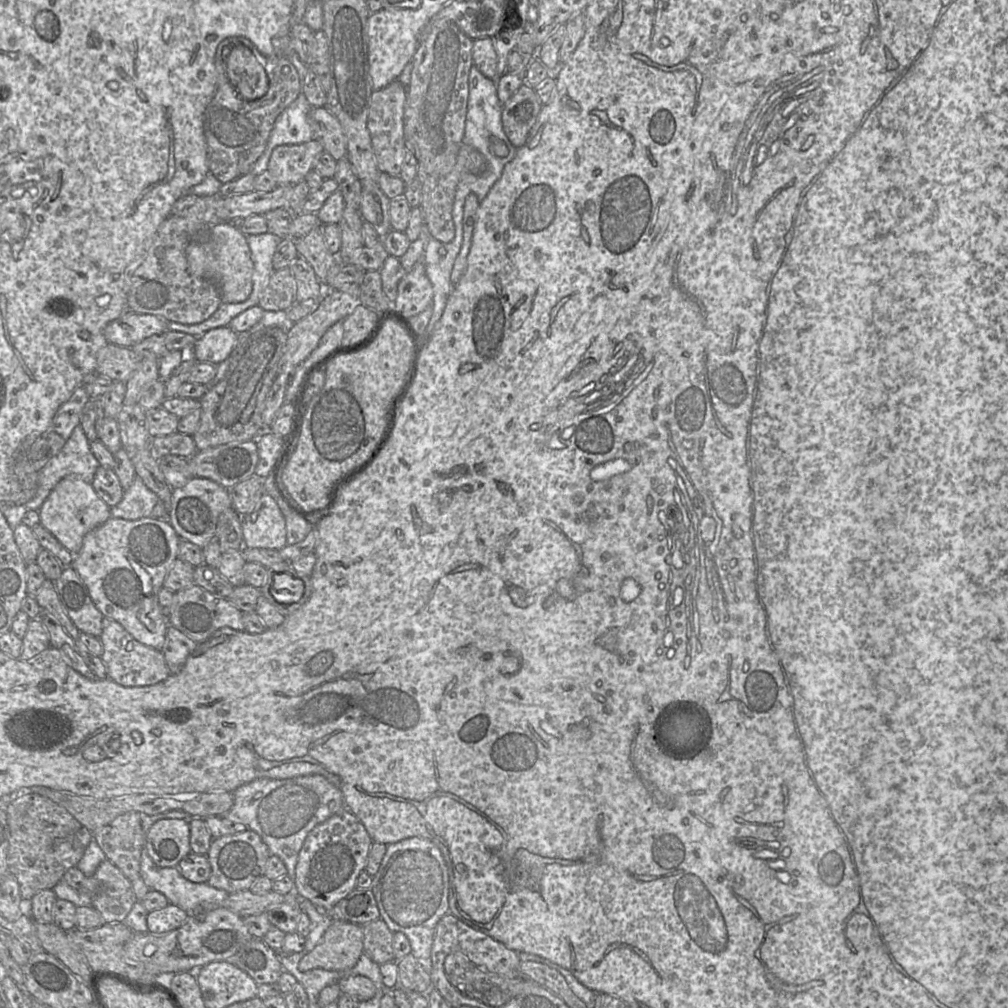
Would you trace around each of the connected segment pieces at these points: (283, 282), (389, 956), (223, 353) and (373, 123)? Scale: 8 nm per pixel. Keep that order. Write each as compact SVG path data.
M286 268L275 270L261 293L258 306L265 311L289 309L296 303L296 280Z
M378 919L362 926L364 954L378 964L394 960L393 932L385 921Z
M228 326L215 328L196 339L190 355L196 362L217 366L232 354L237 343L238 334Z
M398 80L388 86L374 90L371 95L367 127L372 146L381 173L399 176L406 154L406 138L404 133L404 107L407 98L407 87Z

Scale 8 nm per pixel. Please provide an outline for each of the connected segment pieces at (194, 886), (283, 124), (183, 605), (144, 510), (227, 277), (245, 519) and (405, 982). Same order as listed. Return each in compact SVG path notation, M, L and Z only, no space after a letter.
M145 847L141 854L141 878L149 889L161 892L170 904L186 911L190 916L202 903L219 904L229 893L208 883L194 883L181 875L177 867L160 867L149 857Z
M301 93L277 118L266 149L251 169L256 177L268 170L273 150L281 145L296 145L315 139L309 122L311 106Z
M191 585L174 593L172 611L167 621L169 626L175 627L196 644L199 644L223 627L244 631L242 615L243 613L228 599L217 597L198 585Z
M136 477L131 486L124 491L121 501L110 507L110 515L112 518L125 520L150 517L158 502L158 496L144 484L141 478Z
M218 222L199 232L186 248L190 273L212 281L219 289L222 302L241 303L253 289L254 263L246 236L229 222Z
M266 492L255 509L241 517L243 547L280 550L287 545L285 518Z
M412 953L396 962L398 988L408 993L428 993L432 989L431 975L423 969Z

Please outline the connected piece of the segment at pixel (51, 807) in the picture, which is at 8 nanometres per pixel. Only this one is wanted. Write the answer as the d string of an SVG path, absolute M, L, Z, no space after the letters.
M25 793L12 801L5 810L9 827L8 873L13 874L20 886L24 900L31 898L41 890L52 889L63 879L65 872L77 867L85 850L93 839L93 832L84 827L65 808L47 797Z

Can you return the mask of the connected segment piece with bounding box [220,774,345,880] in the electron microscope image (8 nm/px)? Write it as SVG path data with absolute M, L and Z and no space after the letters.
M308 775L308 776L300 776L300 777L294 777L294 778L287 778L287 779L275 779L275 778L258 778L251 782L245 783L239 787L237 787L233 791L234 795L234 804L232 808L226 813L226 814L220 814L226 816L228 819L237 822L242 823L249 829L256 832L262 839L262 841L267 845L269 851L271 854L278 856L283 862L287 869L287 876L289 876L292 880L294 880L295 877L295 869L296 864L298 860L299 852L303 846L303 843L307 837L307 835L315 828L317 825L321 824L322 822L326 821L333 815L339 813L343 809L345 809L345 801L342 792L340 789L334 785L332 782L330 782L328 779L326 779L322 775Z

